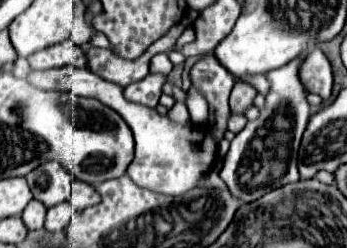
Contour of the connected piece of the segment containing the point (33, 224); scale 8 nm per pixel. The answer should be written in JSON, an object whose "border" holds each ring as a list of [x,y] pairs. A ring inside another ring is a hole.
{"border":[[[31,200],[23,212],[23,222],[29,230],[43,230],[47,208],[39,200]]]}

